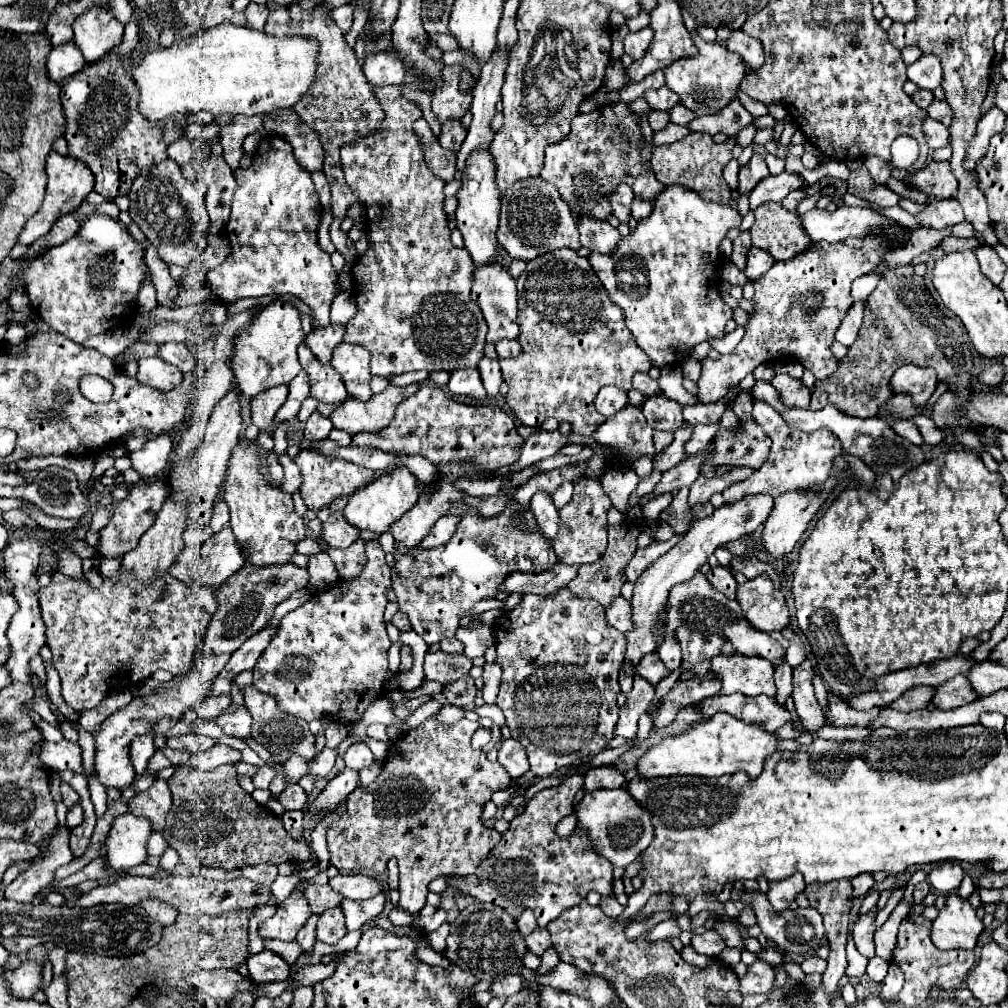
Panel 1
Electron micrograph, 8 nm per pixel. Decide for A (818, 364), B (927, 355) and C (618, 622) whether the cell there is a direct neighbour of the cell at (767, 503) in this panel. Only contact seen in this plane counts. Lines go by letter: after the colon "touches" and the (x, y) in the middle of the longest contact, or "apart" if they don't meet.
A: apart
B: apart
C: touches (631, 619)

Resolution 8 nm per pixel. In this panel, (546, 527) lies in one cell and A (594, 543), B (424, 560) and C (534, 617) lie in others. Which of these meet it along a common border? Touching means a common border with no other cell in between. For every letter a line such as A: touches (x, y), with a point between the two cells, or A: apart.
A: touches (558, 525)
B: touches (536, 526)
C: apart

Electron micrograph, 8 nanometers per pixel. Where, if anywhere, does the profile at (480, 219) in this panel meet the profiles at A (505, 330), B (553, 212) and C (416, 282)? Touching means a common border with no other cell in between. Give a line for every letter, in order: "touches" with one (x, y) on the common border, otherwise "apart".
A: touches (485, 264)
B: touches (498, 220)
C: touches (470, 256)

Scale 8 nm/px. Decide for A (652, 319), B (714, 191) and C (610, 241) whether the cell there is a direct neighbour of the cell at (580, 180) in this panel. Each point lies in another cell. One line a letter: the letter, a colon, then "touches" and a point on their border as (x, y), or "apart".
A: touches (659, 194)
B: touches (656, 177)
C: touches (591, 217)

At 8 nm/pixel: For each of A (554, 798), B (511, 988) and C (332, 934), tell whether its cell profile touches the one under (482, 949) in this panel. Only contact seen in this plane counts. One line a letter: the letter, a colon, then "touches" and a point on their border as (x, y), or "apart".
A: touches (499, 907)
B: touches (505, 976)
C: apart

